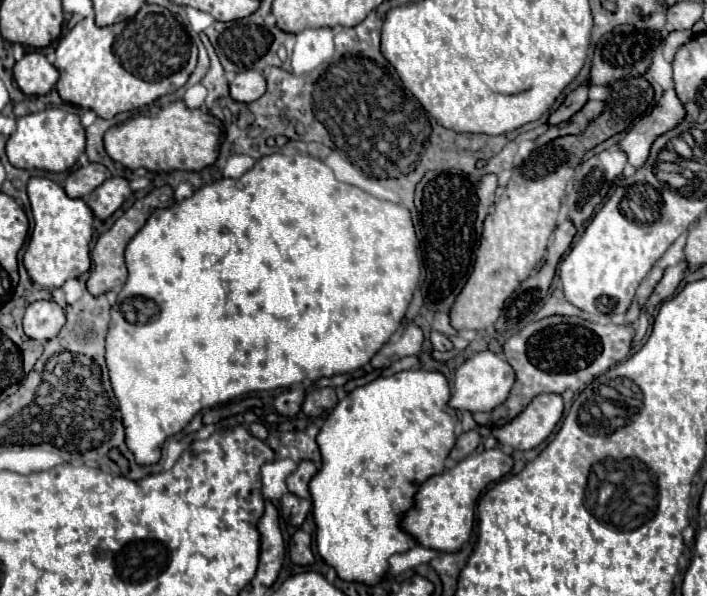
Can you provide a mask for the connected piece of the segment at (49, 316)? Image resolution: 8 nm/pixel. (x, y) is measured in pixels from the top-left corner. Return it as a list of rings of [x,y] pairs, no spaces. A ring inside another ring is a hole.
[[[34,301],[24,313],[24,333],[36,341],[48,341],[66,325],[64,311],[54,301]]]

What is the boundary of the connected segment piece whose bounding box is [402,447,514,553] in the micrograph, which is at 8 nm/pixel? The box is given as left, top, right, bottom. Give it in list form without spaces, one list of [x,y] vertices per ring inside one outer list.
[[[496,447],[496,449],[488,449],[462,459],[450,471],[432,475],[430,479],[426,479],[426,483],[422,483],[416,495],[416,505],[402,519],[404,531],[414,535],[422,547],[430,547],[444,553],[458,551],[472,533],[474,505],[478,495],[488,483],[498,481],[500,477],[510,473],[512,465],[514,465],[514,459]]]

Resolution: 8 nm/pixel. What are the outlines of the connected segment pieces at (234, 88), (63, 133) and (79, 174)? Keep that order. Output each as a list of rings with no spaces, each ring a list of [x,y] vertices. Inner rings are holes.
[[[242,71],[230,83],[230,97],[238,103],[250,103],[262,97],[266,91],[266,79],[258,71]]]
[[[44,109],[18,119],[16,131],[6,143],[6,155],[10,163],[18,169],[40,169],[50,173],[68,171],[78,157],[84,153],[84,129],[76,113],[66,113],[62,109]]]
[[[90,163],[70,173],[64,183],[64,189],[66,195],[70,195],[72,199],[82,199],[104,181],[106,181],[106,167],[102,167],[100,163]]]

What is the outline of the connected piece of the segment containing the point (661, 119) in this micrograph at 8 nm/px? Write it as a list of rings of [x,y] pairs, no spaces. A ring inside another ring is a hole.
[[[668,89],[668,91],[664,91],[664,95],[658,101],[658,105],[654,107],[654,111],[650,115],[642,117],[616,147],[620,151],[624,151],[628,157],[628,163],[638,169],[648,159],[650,145],[660,135],[674,129],[682,121],[682,117],[684,117],[684,107],[678,101],[674,89]]]

